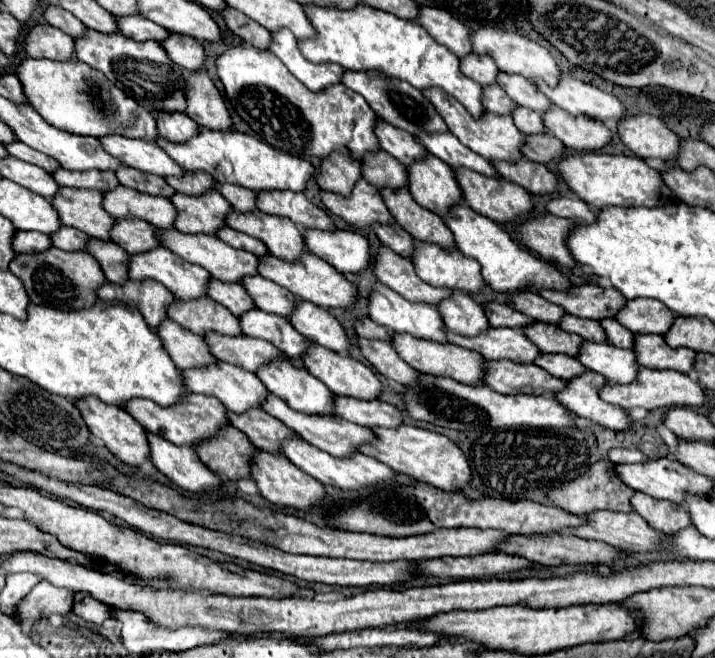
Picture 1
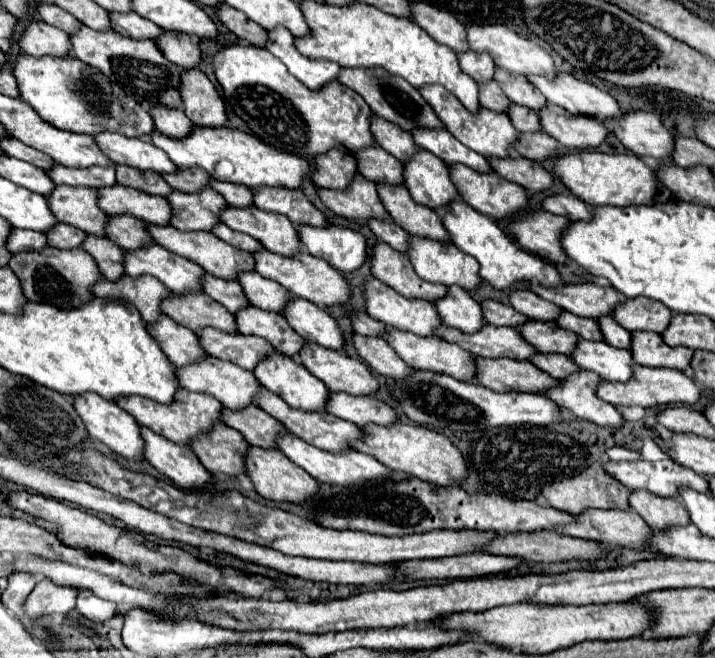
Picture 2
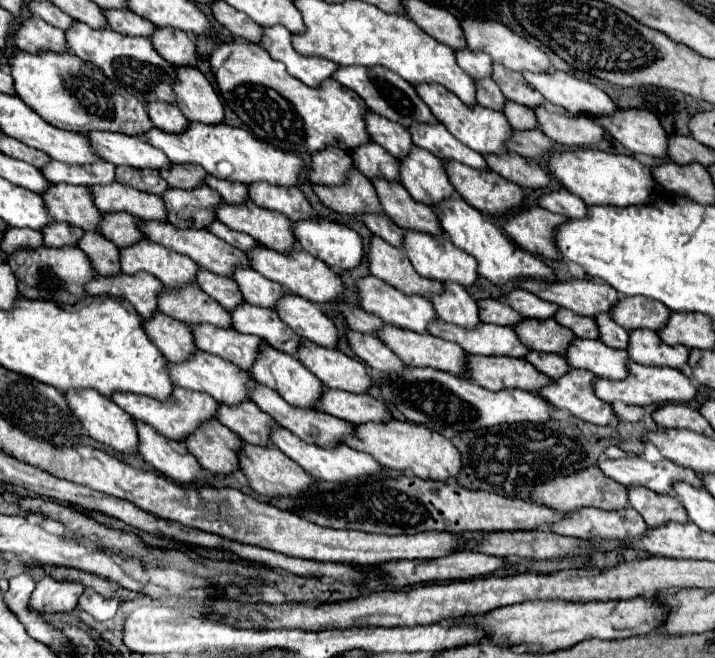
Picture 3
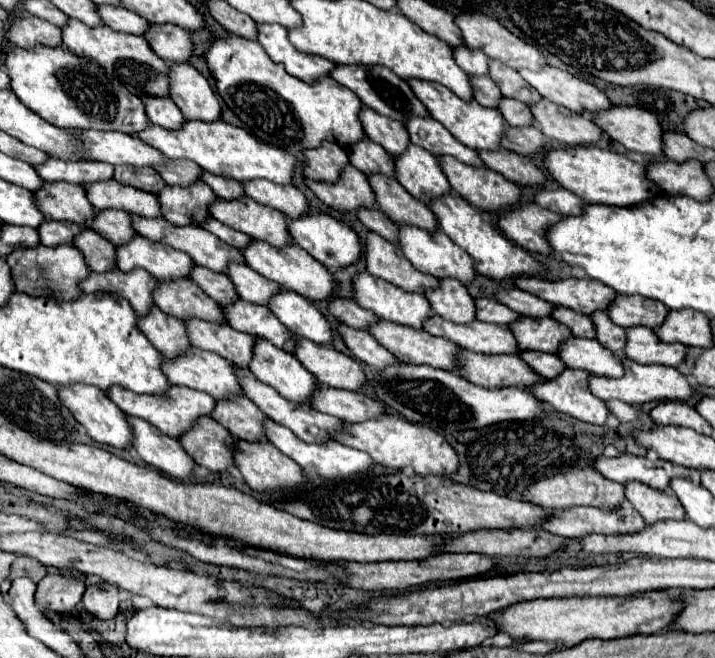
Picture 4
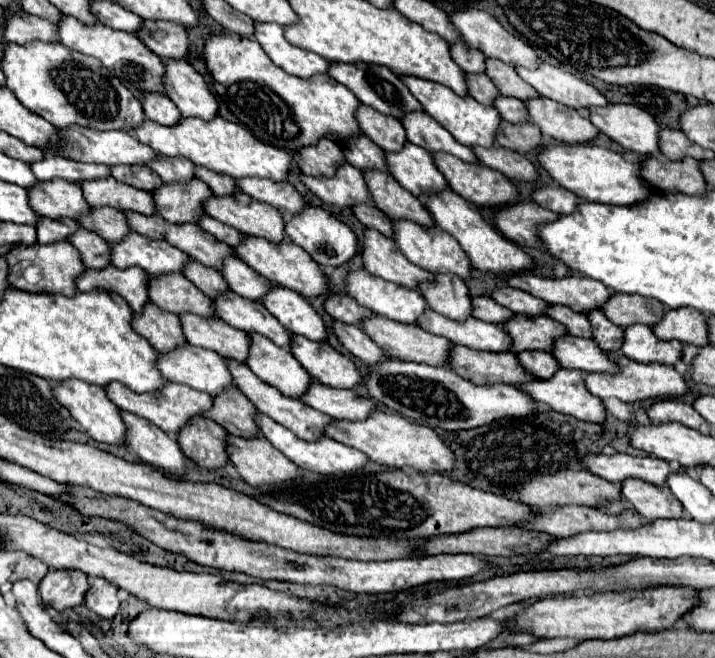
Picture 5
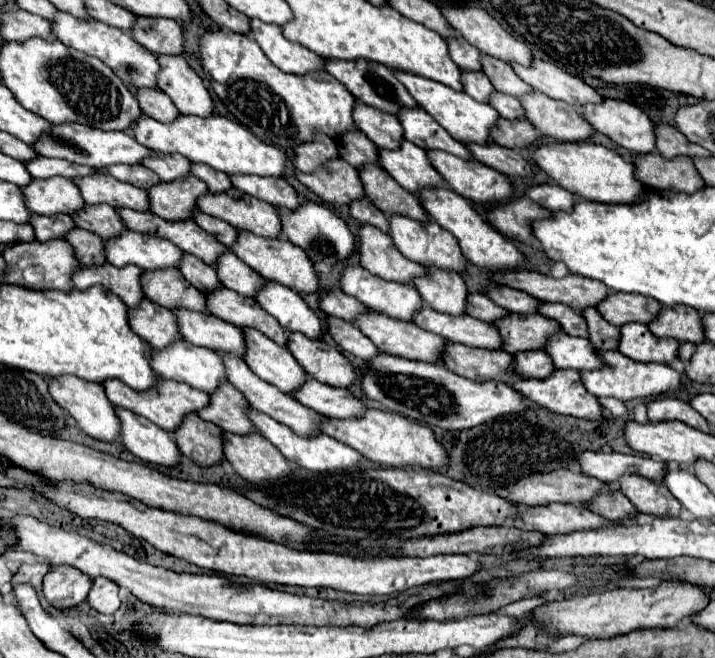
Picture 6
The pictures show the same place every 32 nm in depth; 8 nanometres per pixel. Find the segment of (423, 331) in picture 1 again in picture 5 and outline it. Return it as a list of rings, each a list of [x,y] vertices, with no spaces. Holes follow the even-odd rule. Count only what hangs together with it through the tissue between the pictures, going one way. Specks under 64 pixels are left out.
[[[366,270],[350,272],[346,284],[350,296],[356,298],[360,306],[394,322],[418,326],[418,316],[428,310],[428,304],[418,290],[400,288],[398,284],[390,284]]]

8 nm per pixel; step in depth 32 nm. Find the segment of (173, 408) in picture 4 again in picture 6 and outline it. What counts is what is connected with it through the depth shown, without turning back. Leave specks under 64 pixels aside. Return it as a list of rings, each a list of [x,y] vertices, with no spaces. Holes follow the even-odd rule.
[[[110,380],[108,384],[104,384],[104,390],[106,390],[108,400],[114,406],[120,406],[138,416],[144,416],[166,432],[174,432],[182,424],[184,416],[196,414],[210,404],[210,396],[206,392],[188,388],[188,384],[176,384],[174,380],[160,380],[160,388],[156,388],[156,392],[132,392],[132,388],[124,388],[120,380]]]

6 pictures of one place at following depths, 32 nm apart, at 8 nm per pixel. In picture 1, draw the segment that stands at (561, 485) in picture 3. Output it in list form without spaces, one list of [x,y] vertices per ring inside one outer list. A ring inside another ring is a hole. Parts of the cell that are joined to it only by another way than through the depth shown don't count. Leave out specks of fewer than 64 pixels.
[[[600,460],[592,464],[580,478],[562,484],[560,488],[552,488],[552,502],[568,512],[574,512],[578,516],[588,516],[596,510],[612,510],[612,512],[632,512],[630,498],[634,496],[634,490],[626,486],[618,474],[614,472],[614,464],[610,460]]]

